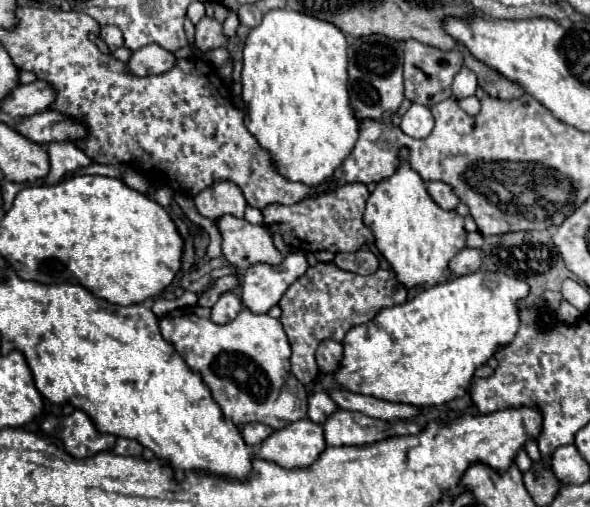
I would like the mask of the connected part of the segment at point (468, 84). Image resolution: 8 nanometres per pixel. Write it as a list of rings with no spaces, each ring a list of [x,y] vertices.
[[[462,67],[460,73],[454,77],[454,83],[452,83],[452,91],[454,91],[454,97],[456,99],[466,99],[466,97],[472,97],[478,89],[478,81],[476,81],[476,73],[470,71],[468,67]]]

